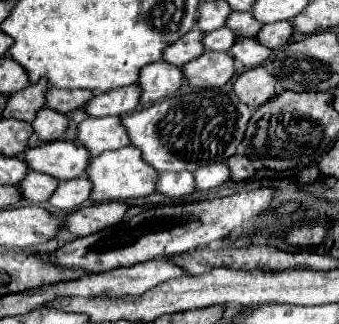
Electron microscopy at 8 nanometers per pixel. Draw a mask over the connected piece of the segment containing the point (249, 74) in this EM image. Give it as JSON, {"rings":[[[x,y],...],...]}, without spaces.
{"rings":[[[262,65],[260,67],[254,67],[254,69],[248,69],[244,71],[236,81],[234,81],[234,91],[238,93],[238,97],[258,109],[262,107],[266,101],[274,99],[278,95],[276,91],[276,77],[272,73],[268,73]]]}

